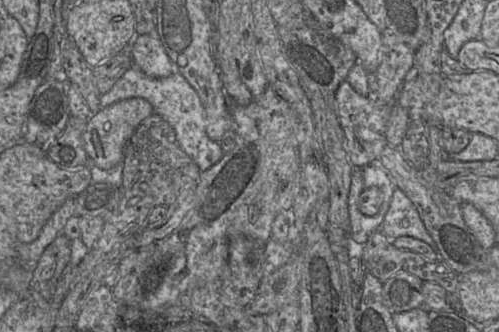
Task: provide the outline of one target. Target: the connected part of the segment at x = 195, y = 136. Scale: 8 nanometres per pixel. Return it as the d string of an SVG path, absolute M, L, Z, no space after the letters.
M132 66L110 91L101 95L100 106L106 108L119 101L135 97L149 101L154 114L161 116L172 126L179 146L197 164L201 172L212 167L225 154L220 142L208 137L205 109L200 96L182 74L175 73L165 78L154 78Z

